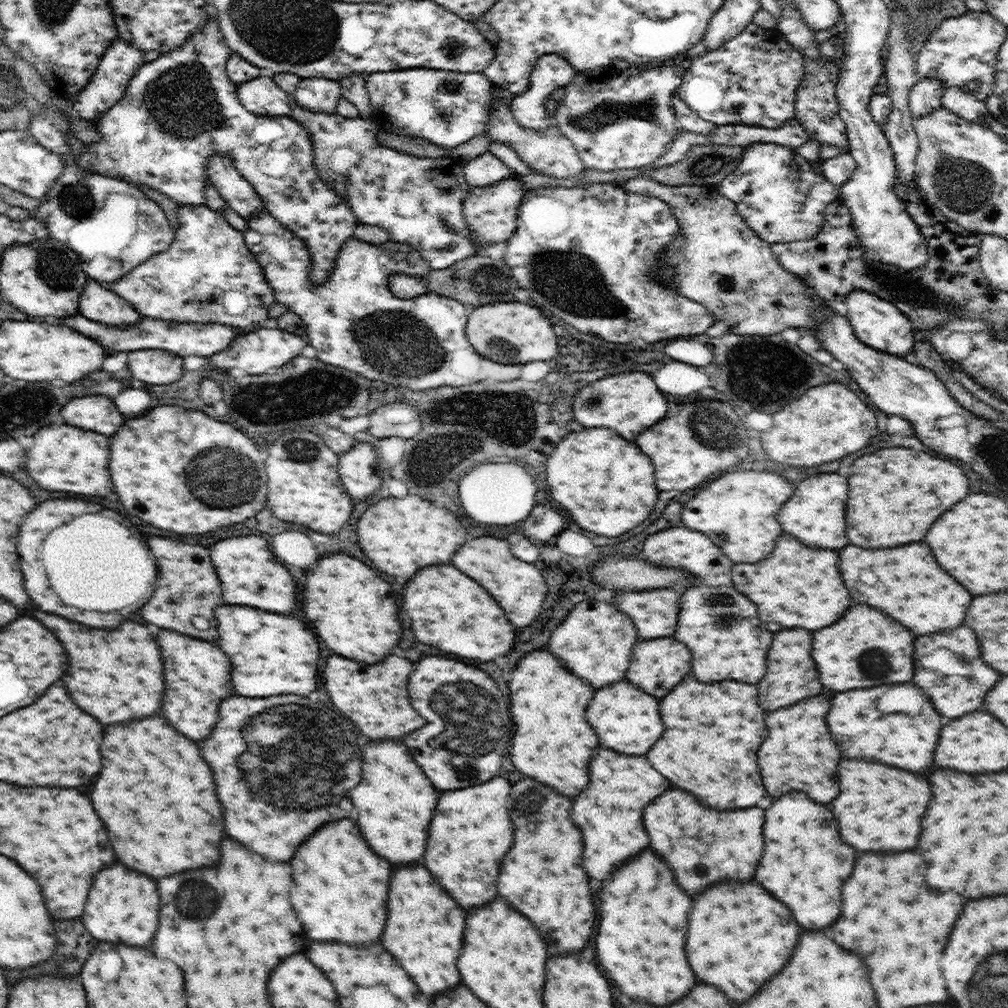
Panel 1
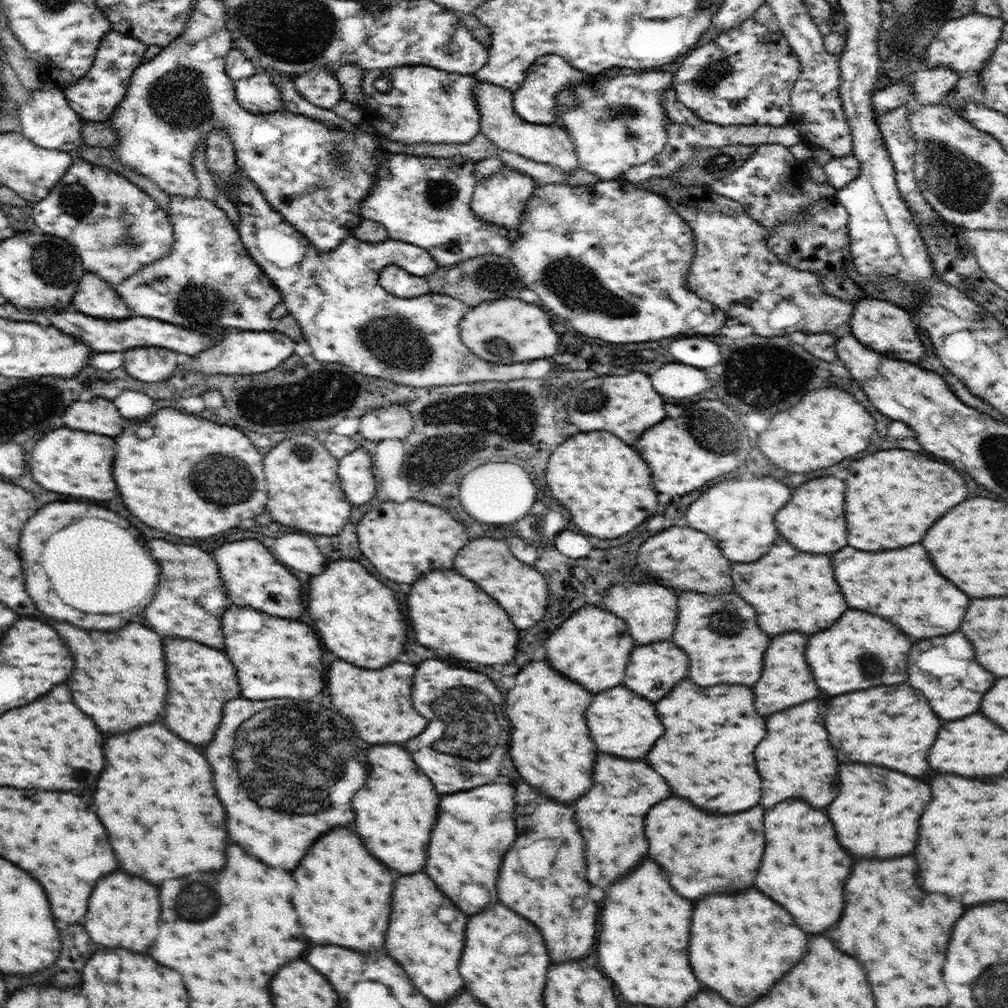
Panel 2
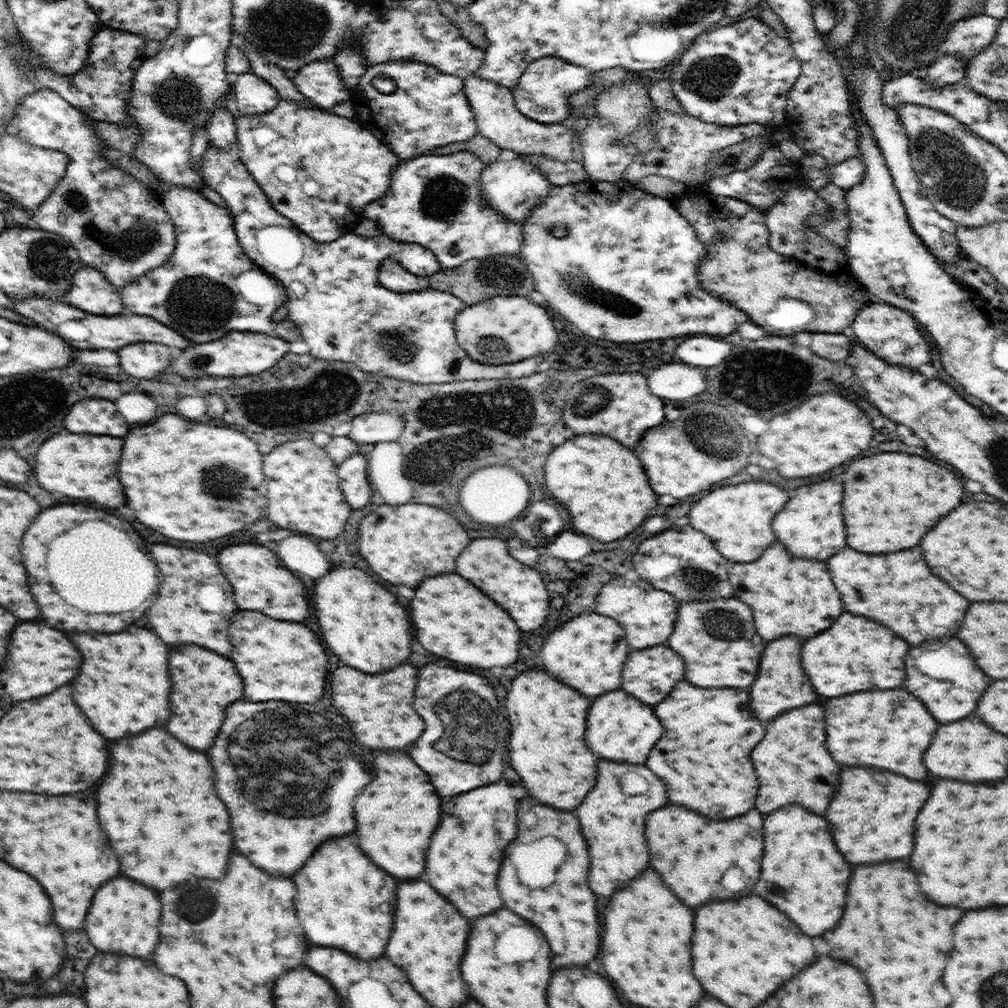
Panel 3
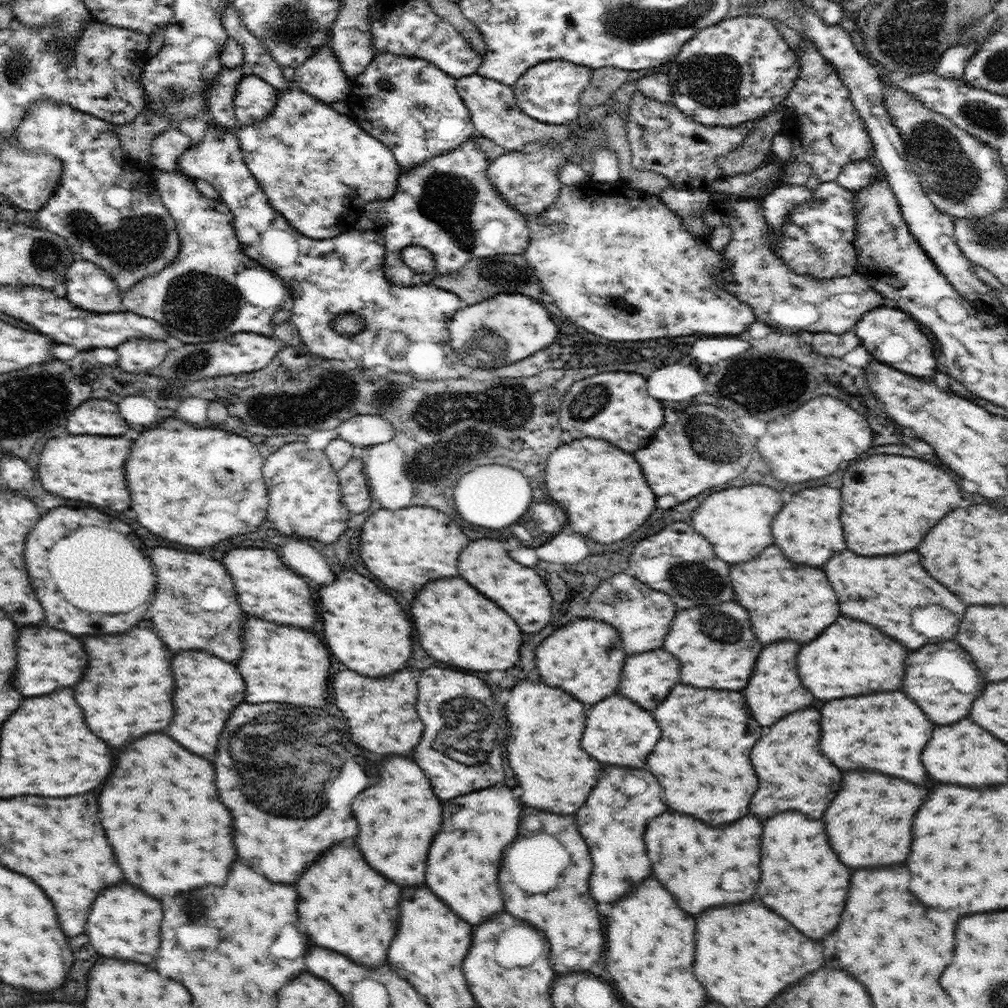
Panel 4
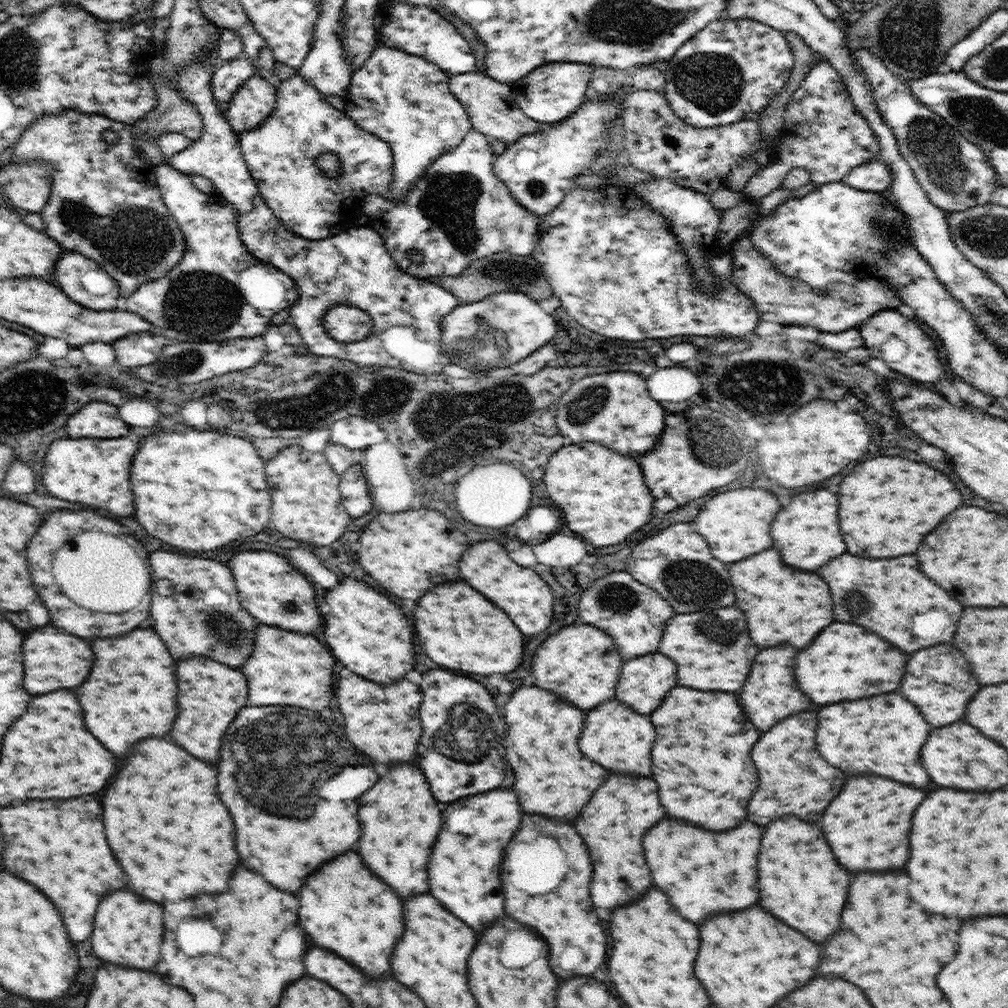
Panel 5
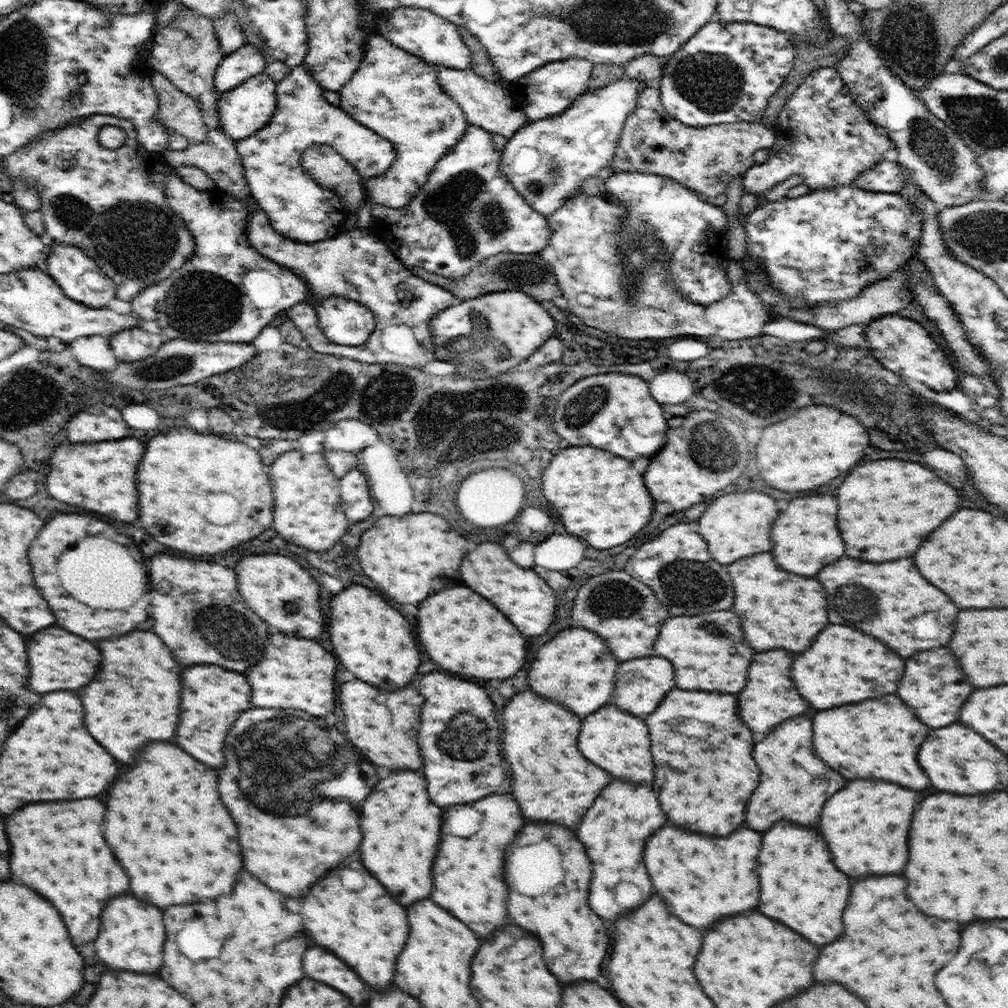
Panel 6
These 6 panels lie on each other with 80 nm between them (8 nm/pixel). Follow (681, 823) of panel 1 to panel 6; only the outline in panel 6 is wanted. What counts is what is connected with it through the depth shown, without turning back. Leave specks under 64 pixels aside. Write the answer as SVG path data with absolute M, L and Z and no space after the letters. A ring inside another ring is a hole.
M662 826L646 842L644 862L656 892L664 898L670 912L686 924L708 930L724 916L752 912L758 906L758 850L762 834L740 828L730 836L718 838L686 832L684 828Z

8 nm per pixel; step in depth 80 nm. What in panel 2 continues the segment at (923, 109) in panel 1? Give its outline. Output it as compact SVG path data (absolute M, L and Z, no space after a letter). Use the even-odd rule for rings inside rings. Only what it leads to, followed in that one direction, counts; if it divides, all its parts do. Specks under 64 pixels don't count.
M937 66L936 68L920 68L913 81L913 106L937 105L943 102L943 98L953 90L958 82L958 75L949 66Z

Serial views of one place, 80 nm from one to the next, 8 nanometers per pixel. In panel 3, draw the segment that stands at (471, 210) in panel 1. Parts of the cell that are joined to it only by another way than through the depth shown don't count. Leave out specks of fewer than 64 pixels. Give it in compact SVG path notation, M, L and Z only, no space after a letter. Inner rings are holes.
M520 155L510 161L494 161L485 165L481 172L481 188L485 202L499 214L514 222L523 222L530 216L533 208L550 194L552 186L549 180L537 168L532 155Z

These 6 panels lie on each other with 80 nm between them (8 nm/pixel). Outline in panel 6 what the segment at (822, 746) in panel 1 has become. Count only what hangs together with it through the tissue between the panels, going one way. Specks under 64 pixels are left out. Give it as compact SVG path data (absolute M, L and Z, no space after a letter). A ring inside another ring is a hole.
M798 716L778 724L770 736L754 746L754 760L760 768L760 784L752 794L746 810L746 824L752 830L766 832L782 818L816 828L826 800L844 788L846 778L838 776L838 772L830 770L830 766L818 760L812 738L812 718Z

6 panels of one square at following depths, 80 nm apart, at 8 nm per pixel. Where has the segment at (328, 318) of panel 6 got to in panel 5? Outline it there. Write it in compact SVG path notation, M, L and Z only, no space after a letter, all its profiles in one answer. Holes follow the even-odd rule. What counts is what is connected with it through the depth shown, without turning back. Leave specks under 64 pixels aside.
M337 304L323 316L326 332L338 342L364 340L373 327L370 315L349 304Z

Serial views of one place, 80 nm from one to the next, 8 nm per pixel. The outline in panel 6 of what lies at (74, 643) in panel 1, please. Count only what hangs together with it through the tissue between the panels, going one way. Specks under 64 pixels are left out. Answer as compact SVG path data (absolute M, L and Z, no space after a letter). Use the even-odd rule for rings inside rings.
M130 632L116 640L102 640L98 644L102 652L102 668L98 676L76 694L82 696L86 710L88 732L124 764L134 764L140 748L148 742L170 742L176 736L180 720L180 680L182 666L174 660L166 644L154 632Z

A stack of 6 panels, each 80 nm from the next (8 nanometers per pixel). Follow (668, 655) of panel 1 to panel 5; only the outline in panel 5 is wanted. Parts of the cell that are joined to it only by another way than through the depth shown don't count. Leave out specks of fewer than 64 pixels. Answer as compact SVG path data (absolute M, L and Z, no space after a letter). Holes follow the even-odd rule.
M660 652L628 660L628 662L624 662L620 682L616 686L616 698L634 710L640 710L644 716L650 716L650 712L654 708L658 708L662 704L662 700L666 698L666 694L674 688L674 682L676 682L674 672L676 672L676 664Z

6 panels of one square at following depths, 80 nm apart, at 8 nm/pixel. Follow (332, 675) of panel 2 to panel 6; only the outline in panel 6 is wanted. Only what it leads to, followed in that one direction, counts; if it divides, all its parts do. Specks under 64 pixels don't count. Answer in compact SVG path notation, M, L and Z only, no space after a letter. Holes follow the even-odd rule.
M354 678L342 684L338 700L344 710L348 740L358 746L372 764L384 766L388 770L422 770L418 730L420 708L424 700L414 686L406 686L394 692L382 692L380 688Z

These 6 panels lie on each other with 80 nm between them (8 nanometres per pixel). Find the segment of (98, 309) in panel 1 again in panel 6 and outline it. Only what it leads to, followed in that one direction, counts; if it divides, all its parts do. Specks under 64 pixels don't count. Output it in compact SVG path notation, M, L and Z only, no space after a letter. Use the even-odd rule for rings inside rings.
M52 241L51 251L45 259L43 269L62 290L66 296L92 308L108 306L108 302L117 296L114 281L92 260L81 248L71 244Z

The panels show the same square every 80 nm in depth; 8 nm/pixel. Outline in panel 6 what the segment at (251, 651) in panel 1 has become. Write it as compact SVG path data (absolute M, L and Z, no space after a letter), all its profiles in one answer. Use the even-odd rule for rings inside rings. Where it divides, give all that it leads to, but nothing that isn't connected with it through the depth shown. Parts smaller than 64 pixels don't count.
M282 632L270 634L262 660L246 670L248 682L252 684L252 704L260 708L302 708L308 714L326 716L326 712L334 710L336 702L336 668L336 658L318 642Z

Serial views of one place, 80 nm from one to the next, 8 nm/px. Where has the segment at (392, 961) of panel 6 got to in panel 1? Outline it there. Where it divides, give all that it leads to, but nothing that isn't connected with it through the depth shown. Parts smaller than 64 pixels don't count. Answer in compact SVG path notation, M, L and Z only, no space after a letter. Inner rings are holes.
M350 818L326 822L320 830L316 830L306 842L294 852L292 860L292 880L294 886L290 886L290 900L296 910L296 914L302 920L304 932L312 940L336 940L344 944L372 944L378 942L384 930L384 924L388 920L388 886L392 876L392 866L386 858L378 856L370 850L366 840L362 838L358 826Z

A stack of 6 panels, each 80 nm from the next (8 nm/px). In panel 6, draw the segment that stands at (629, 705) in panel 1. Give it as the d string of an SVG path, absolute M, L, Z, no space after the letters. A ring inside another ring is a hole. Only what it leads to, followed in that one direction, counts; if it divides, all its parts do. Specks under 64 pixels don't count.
M604 706L590 714L582 722L582 732L578 736L580 752L594 764L608 770L614 778L626 782L650 784L654 780L654 760L650 754L650 734L644 720L623 711L617 706Z

